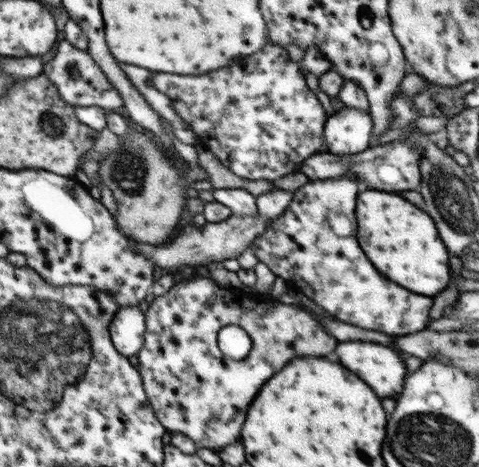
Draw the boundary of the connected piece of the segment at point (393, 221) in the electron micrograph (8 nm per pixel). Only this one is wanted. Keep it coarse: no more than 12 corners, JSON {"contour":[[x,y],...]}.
{"contour":[[358,194],[360,246],[424,296],[448,286],[434,220],[402,196]]}

